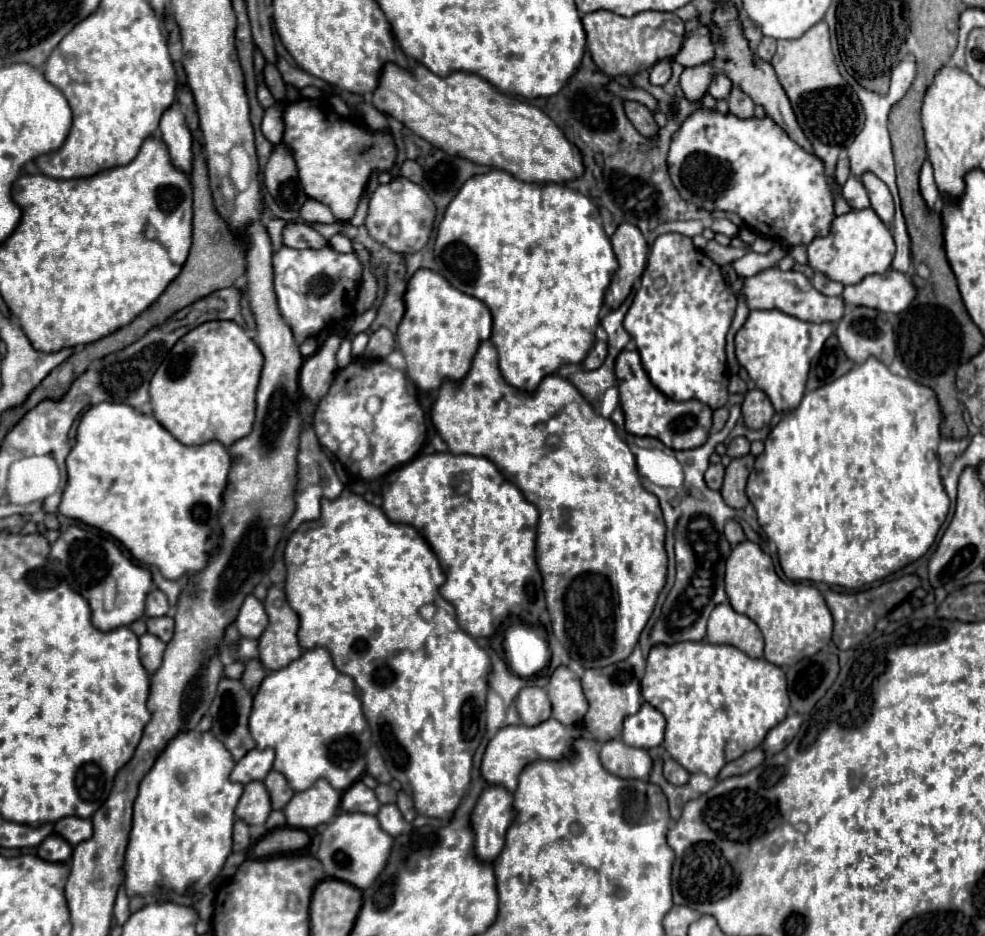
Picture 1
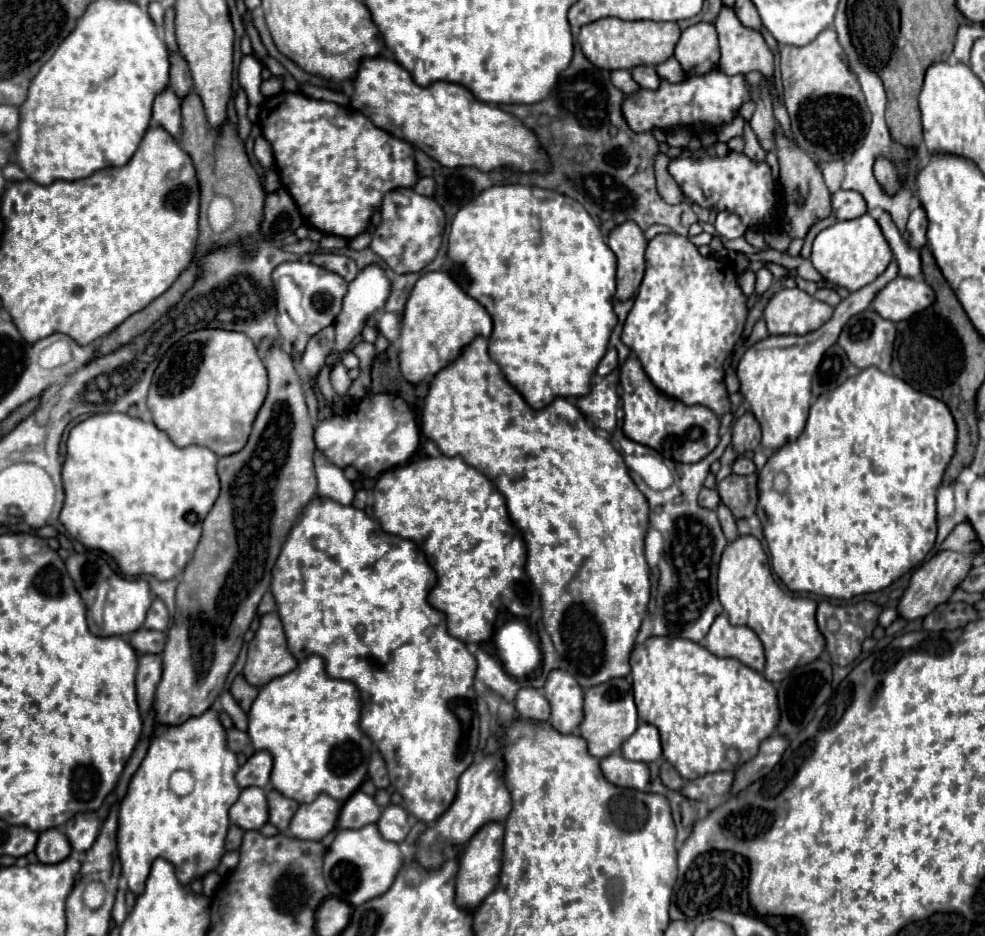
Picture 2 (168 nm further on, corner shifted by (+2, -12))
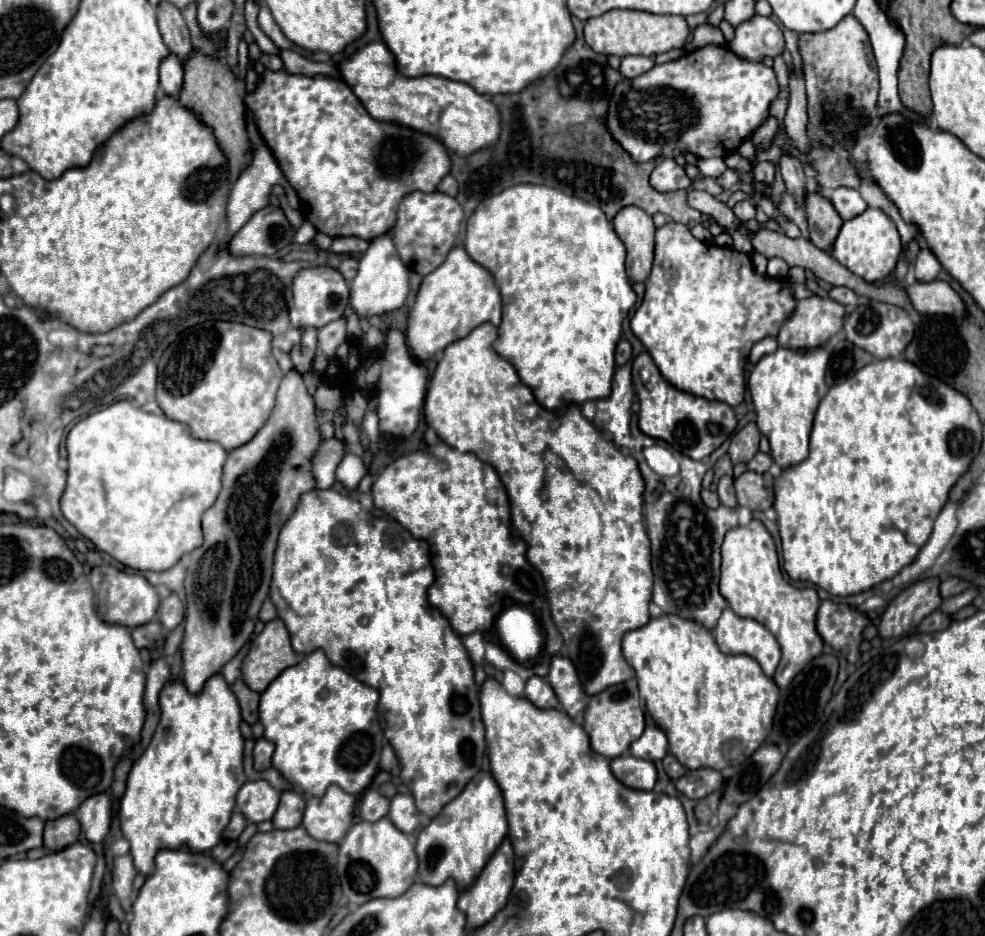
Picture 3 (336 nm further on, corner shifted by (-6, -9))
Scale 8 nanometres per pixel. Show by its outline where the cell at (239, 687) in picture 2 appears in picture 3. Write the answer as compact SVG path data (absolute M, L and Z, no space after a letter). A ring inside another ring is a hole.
M238 678L234 684L232 684L232 692L236 694L238 702L240 702L240 708L242 708L242 720L248 722L250 726L258 722L258 702L260 702L260 694L258 692L252 692L242 678Z

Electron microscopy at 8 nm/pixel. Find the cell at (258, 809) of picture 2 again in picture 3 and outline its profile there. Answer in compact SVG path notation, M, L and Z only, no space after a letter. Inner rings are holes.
M254 780L246 782L238 796L236 796L236 810L246 816L250 822L264 822L270 820L278 808L280 792L272 788L264 780Z

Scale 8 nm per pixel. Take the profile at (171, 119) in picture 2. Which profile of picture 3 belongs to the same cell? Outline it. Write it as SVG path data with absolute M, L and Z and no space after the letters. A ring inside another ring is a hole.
M168 54L162 62L160 62L160 88L164 90L164 94L178 98L180 88L182 88L182 62L178 60L176 54Z

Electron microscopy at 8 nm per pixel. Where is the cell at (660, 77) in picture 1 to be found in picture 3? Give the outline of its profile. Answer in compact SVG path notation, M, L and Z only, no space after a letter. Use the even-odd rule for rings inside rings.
M624 56L620 62L620 74L626 78L636 78L644 72L648 72L654 66L652 58L646 56Z

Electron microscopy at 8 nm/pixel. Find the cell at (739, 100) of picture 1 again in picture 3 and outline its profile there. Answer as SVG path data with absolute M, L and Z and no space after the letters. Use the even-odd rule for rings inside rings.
M756 162L756 166L754 166L754 180L770 186L774 182L774 166L770 162Z

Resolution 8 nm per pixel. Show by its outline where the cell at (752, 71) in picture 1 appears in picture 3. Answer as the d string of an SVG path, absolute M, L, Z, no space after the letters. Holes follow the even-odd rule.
M810 192L806 196L804 212L808 218L812 244L818 246L820 250L830 252L832 244L836 240L836 234L840 232L840 226L842 226L840 214L834 210L834 206L830 204L828 198L824 198L816 192Z

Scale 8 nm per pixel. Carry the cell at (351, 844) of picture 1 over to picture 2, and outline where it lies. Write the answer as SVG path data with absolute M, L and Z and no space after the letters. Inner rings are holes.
M374 823L362 829L340 829L324 857L324 881L332 895L356 907L386 893L402 863L404 859L398 843L384 841Z

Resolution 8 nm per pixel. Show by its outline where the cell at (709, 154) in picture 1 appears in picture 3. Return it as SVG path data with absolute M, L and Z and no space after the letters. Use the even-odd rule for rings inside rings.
M666 158L656 164L656 168L650 174L650 186L658 192L676 192L684 190L692 184L692 180L686 176L684 168L680 168L672 158Z

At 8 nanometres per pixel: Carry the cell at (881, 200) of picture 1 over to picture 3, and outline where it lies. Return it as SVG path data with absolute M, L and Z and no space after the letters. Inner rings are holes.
M920 250L920 254L916 256L916 262L914 262L914 272L916 272L916 280L918 282L932 282L938 278L942 266L938 262L938 258L928 250Z

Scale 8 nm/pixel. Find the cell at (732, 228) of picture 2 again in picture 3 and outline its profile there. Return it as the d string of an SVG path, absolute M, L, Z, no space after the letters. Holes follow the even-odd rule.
M742 200L742 202L738 202L738 204L734 206L734 214L736 214L742 222L748 222L748 220L752 220L752 218L756 216L756 208L754 208L748 200Z

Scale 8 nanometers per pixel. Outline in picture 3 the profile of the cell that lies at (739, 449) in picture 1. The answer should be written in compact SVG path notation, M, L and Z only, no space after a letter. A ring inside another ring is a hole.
M758 452L748 462L748 470L754 470L754 472L768 472L770 466L772 466L772 458L770 458L770 454L764 454L764 452Z

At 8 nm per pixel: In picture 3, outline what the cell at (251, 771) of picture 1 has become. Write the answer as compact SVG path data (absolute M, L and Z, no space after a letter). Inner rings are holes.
M264 736L256 740L254 744L254 768L256 770L266 770L272 766L272 754L274 754L274 744L268 742Z

